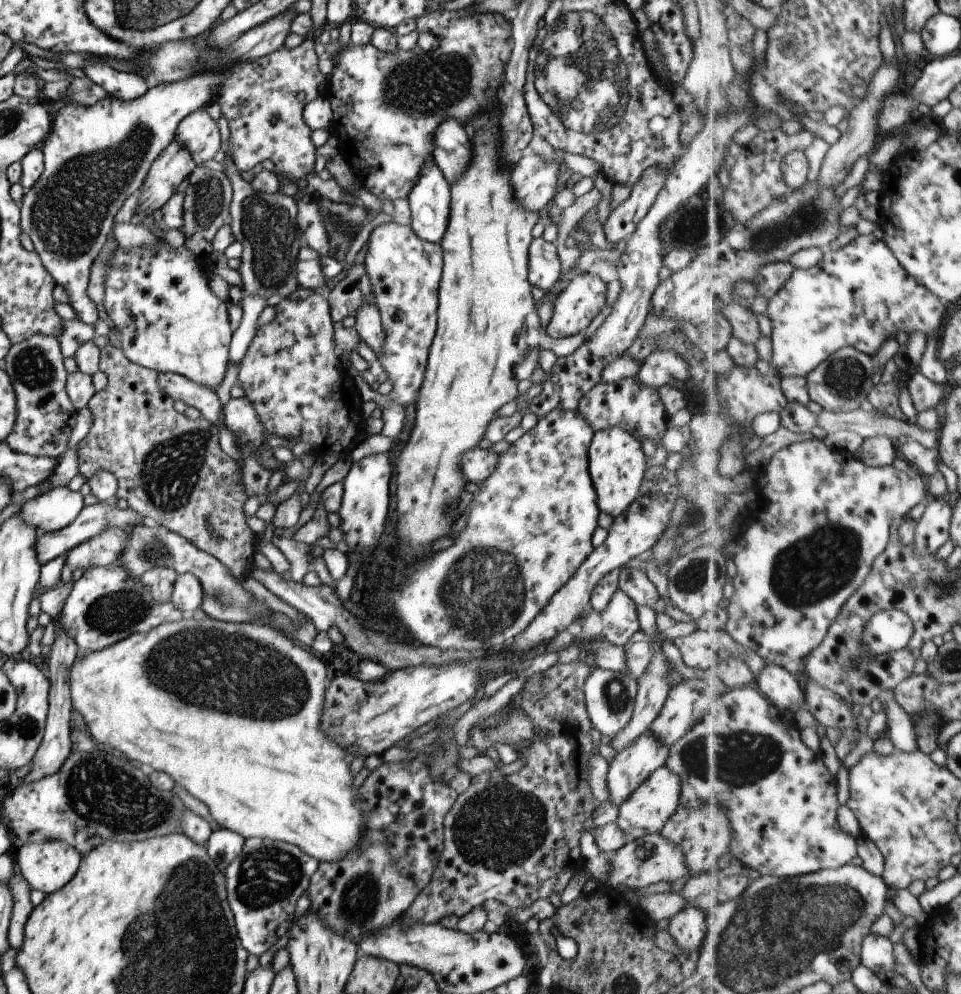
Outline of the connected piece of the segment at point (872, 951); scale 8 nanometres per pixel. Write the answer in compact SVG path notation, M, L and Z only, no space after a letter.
M871 931L865 942L861 944L861 965L867 966L881 976L890 971L897 971L893 942Z

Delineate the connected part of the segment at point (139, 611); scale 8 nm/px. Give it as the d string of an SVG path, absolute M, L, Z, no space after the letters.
M111 563L82 572L81 577L72 583L58 617L61 630L75 642L76 648L90 653L107 648L131 634L149 632L159 624L177 622L181 619L181 612L170 600L151 600L151 594L137 578L127 576L119 564Z

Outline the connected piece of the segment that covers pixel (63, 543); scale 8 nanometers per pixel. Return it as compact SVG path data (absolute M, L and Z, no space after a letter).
M108 502L84 506L71 524L67 524L67 526L55 532L39 532L37 534L37 540L35 540L35 558L42 565L53 558L57 558L57 556L66 554L67 550L75 548L77 544L103 534L109 528L121 528L121 530L125 531L131 530L131 526L137 526L137 524L142 523L147 523L147 521L144 521L139 514L129 508L118 509L114 505L108 505Z

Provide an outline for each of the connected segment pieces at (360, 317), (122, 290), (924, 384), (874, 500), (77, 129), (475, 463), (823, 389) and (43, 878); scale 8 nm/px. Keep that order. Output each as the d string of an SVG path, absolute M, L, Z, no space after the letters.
M363 304L357 312L355 312L354 325L359 339L361 339L373 354L379 352L381 342L383 342L383 328L380 324L379 311L375 304Z
M164 240L149 250L139 246L129 250L119 247L107 260L103 308L109 317L113 334L119 337L121 352L127 360L156 373L172 372L181 375L214 391L225 374L232 330L227 320L227 304L220 302L211 292L209 278L202 273L201 266L199 257L193 256L191 250L183 245L171 248Z
M915 372L909 381L910 396L918 414L935 408L941 404L945 396L944 384L935 384L928 381L927 376Z
M806 439L801 442L791 443L772 455L763 478L759 484L765 484L763 488L756 489L759 504L755 510L745 510L739 518L739 528L733 535L732 581L730 582L730 593L725 604L721 618L718 620L727 632L739 644L747 649L754 650L765 660L766 664L787 666L789 662L797 662L807 658L811 652L822 646L827 638L831 625L842 614L846 602L858 592L862 584L866 582L867 576L873 570L874 562L887 550L890 543L891 528L895 520L902 520L915 506L926 502L929 497L929 481L915 465L909 465L906 470L897 470L895 466L870 467L857 457L841 450L829 448L824 441L817 439Z
M293 3L275 18L246 30L237 40L221 45L217 50L215 64L201 74L169 84L156 84L135 100L119 100L108 95L92 105L62 105L52 111L51 130L42 140L43 145L40 148L43 160L41 176L33 186L24 191L17 205L20 210L20 230L31 239L34 252L54 280L54 284L65 288L68 304L75 313L75 319L88 325L92 325L98 319L97 308L85 292L87 278L91 263L101 250L121 204L143 184L153 160L174 139L179 122L187 114L203 109L212 102L211 96L219 86L219 80L223 78L223 68L227 68L227 64L235 64L235 60L255 60L283 45L283 40L289 32L289 22L297 16L292 6Z
M479 447L465 452L462 459L459 460L459 468L463 472L463 478L468 482L481 484L491 476L495 470L498 454L491 450L481 449Z
M853 347L842 348L807 376L810 399L831 412L853 412L866 406L871 390L875 388L873 369L875 362L872 356Z
M43 840L43 842L28 842L15 850L15 858L19 872L25 882L33 890L39 890L45 895L61 890L73 876L81 862L82 856L71 846L56 840Z

